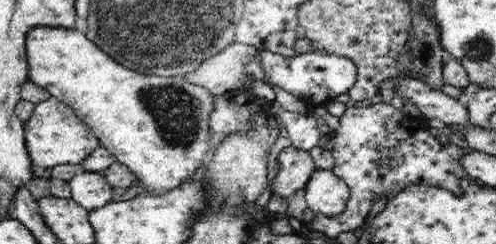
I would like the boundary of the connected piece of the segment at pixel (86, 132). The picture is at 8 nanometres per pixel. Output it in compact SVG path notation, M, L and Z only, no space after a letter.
M53 96L34 104L31 117L24 123L24 136L31 162L40 171L57 165L82 165L100 147L99 139L91 128L77 114L68 110L65 103Z

